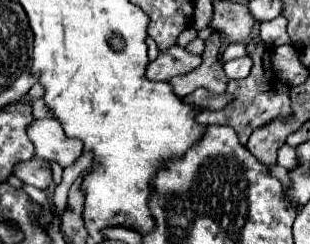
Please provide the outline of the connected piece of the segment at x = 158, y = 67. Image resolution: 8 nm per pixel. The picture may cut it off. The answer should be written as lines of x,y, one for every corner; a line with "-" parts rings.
170,46
168,50
160,52
154,62
146,66
146,78
150,80
170,80
172,76
186,74
194,68
198,68
198,62
202,62
200,56
186,52
182,46

